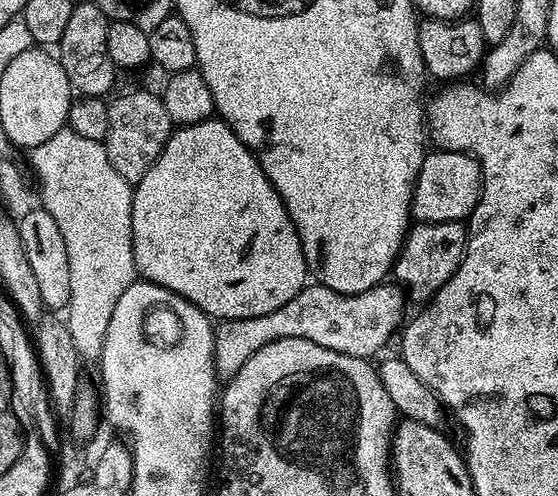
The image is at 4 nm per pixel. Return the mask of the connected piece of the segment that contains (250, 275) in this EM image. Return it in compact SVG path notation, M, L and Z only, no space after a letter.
M219 116L173 129L162 152L132 191L132 239L137 275L145 282L170 288L213 320L266 316L294 300L310 278L300 233L274 184Z

